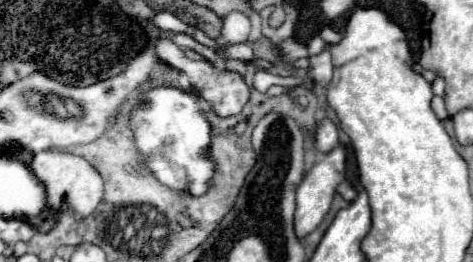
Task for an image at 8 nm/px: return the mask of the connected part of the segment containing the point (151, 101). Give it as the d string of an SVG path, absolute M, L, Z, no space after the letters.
M172 85L154 87L144 95L144 103L138 109L134 109L132 119L130 119L130 127L134 129L136 145L142 153L142 157L146 159L146 167L158 177L158 181L162 181L170 189L188 191L194 195L206 193L208 181L210 181L210 177L214 177L214 163L208 159L208 155L210 155L210 149L208 149L210 125L206 121L204 111L198 105L198 101L200 99L192 91L182 91Z

